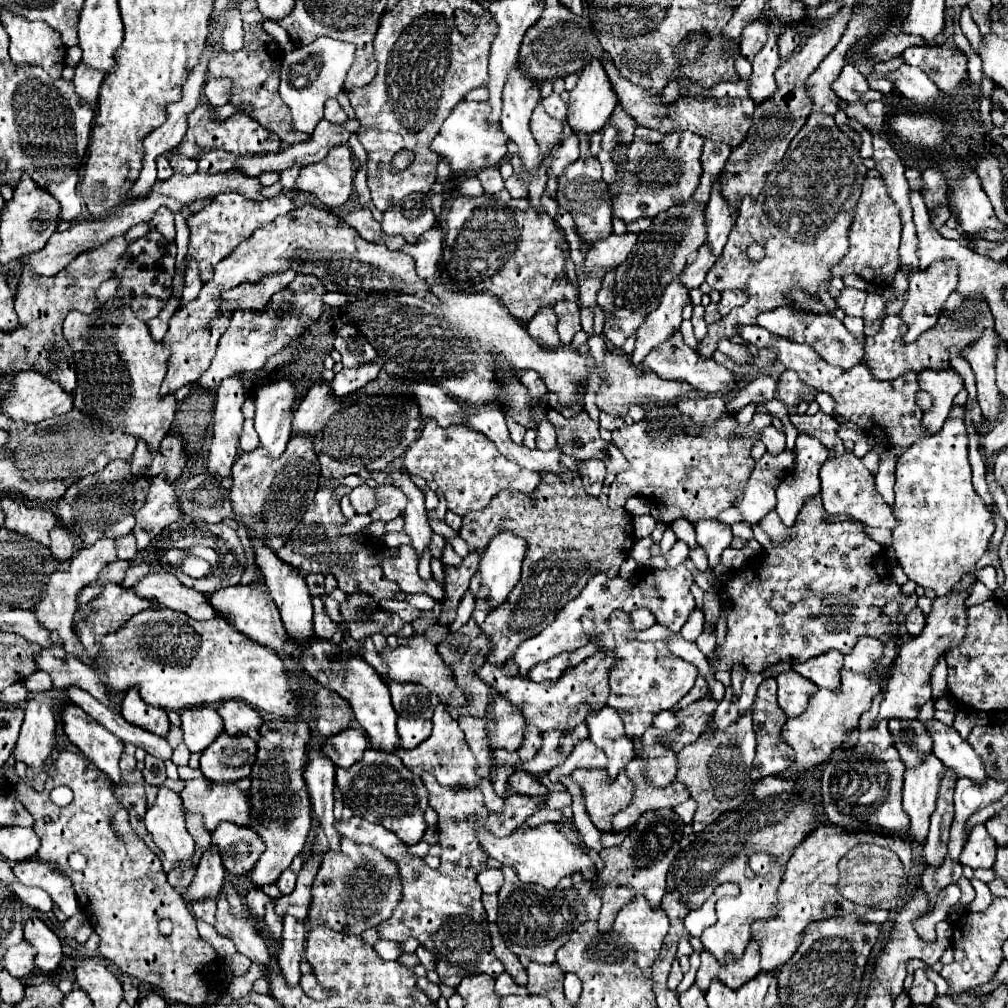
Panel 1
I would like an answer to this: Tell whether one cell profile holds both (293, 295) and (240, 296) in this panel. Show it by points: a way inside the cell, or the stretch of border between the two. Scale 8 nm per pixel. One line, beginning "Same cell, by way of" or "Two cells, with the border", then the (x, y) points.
Two cells, with the border (232, 312), (236, 310), (264, 311), (271, 297), (279, 291), (285, 290), (285, 287), (288, 287), (289, 283), (296, 277), (296, 273)

